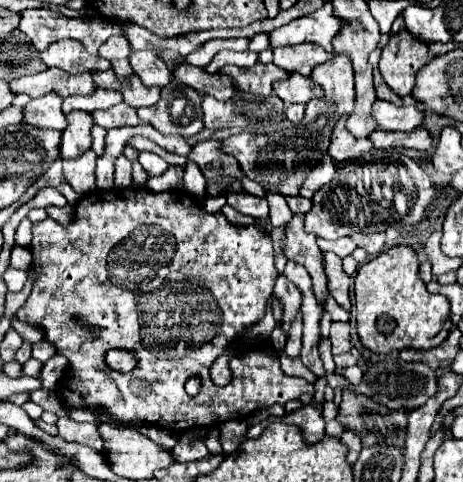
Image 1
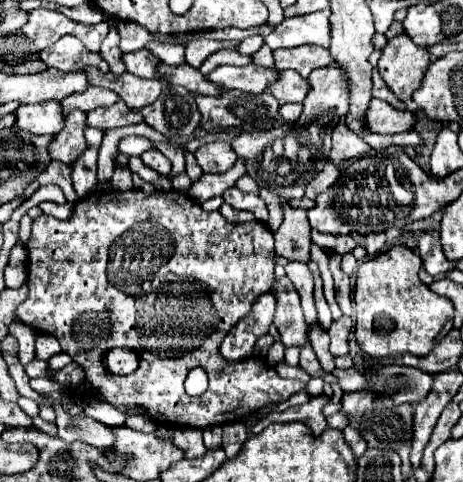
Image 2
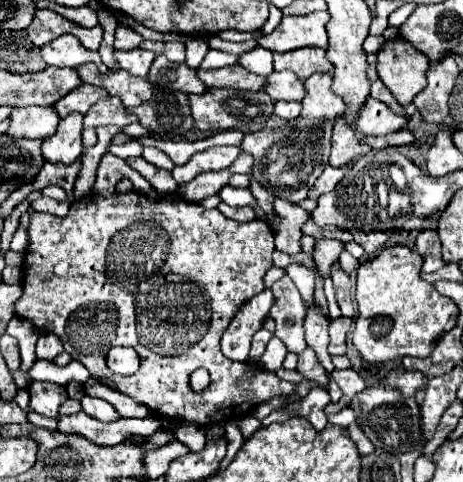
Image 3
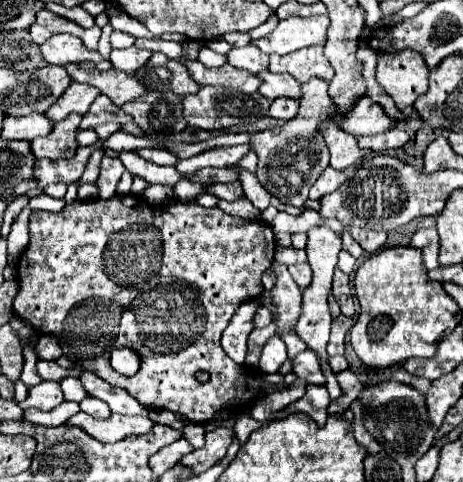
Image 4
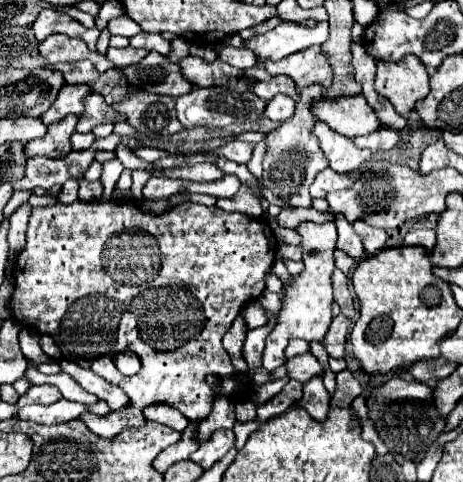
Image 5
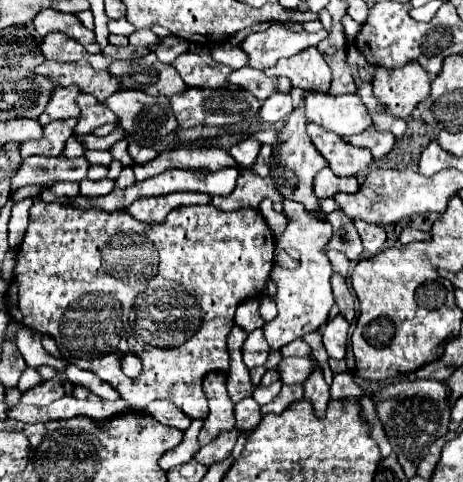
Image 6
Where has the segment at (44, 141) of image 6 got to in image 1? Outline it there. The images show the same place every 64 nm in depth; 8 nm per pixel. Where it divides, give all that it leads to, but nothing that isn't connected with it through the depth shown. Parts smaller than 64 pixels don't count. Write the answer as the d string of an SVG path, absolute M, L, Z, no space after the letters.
M74 110L66 118L68 118L68 128L62 132L60 152L62 152L62 158L76 158L86 150L90 150L92 146L92 134L90 134L94 126L92 114Z

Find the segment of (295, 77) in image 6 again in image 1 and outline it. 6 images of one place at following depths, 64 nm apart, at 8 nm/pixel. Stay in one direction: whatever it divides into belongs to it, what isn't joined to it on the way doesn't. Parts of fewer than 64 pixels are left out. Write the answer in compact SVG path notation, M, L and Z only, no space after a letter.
M296 44L288 48L274 48L274 64L288 70L298 72L302 76L310 76L312 68L318 64L324 64L332 58L324 48L316 44Z

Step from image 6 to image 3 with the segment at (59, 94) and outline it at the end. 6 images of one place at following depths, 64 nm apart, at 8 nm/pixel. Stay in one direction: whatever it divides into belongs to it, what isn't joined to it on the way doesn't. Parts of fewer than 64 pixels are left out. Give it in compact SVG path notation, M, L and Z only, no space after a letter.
M82 84L76 90L72 90L70 94L66 94L62 100L58 100L54 106L56 106L60 118L64 118L74 110L86 114L90 110L90 106L96 104L100 98L108 98L108 92L104 92L104 88Z

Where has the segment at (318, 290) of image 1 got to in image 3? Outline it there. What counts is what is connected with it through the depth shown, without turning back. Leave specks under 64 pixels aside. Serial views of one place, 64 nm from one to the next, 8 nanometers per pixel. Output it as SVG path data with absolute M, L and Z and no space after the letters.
M275 199L274 207L280 218L280 226L274 230L276 250L286 254L302 252L302 226L310 220L310 214L298 204L291 204L281 199Z

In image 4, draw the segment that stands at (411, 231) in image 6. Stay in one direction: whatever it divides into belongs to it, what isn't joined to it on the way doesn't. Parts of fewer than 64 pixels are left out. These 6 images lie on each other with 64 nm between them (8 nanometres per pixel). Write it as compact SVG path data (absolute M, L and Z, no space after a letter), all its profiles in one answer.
M422 228L412 236L410 246L418 248L424 256L424 266L426 270L434 270L440 266L438 262L438 250L440 250L440 242L438 242L438 232L436 228Z

